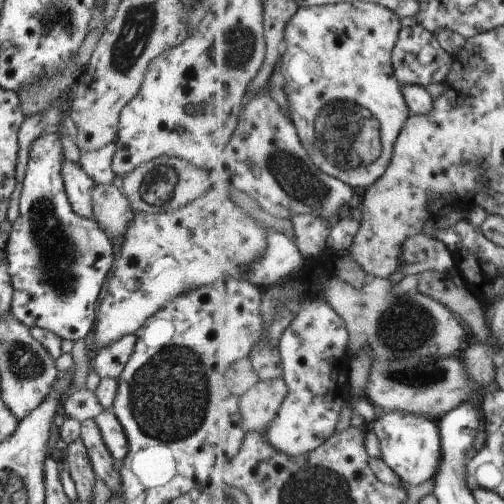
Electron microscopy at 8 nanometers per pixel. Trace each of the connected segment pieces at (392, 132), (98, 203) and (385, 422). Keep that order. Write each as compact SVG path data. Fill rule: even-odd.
M340 2L338 4L324 4L322 6L300 7L298 14L292 18L292 22L286 28L287 51L283 54L279 71L285 77L285 86L288 98L291 99L290 115L299 129L304 146L311 152L312 158L323 167L324 171L336 178L344 180L353 187L371 189L388 172L392 159L395 157L396 143L411 117L411 107L408 106L404 96L403 86L396 76L396 65L393 62L393 54L399 45L400 35L403 33L402 17L380 3Z
M96 184L92 189L94 220L110 236L118 240L124 236L134 213L124 193L114 184Z
M392 411L375 420L374 424L382 443L382 458L406 486L418 486L437 476L442 462L443 435L441 426L434 420L427 415Z

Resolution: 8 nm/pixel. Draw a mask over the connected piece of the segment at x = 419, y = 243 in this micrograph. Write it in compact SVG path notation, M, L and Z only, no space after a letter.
M427 233L411 238L404 246L404 264L401 272L405 276L420 275L426 271L442 271L450 274L454 273L456 268L456 260L452 258L448 244L434 237L430 238Z

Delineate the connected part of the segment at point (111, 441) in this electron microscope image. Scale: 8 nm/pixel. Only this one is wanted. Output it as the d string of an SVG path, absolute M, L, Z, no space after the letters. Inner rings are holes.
M105 409L94 419L100 430L104 444L110 451L112 458L123 460L128 454L128 441L118 418L110 409Z

